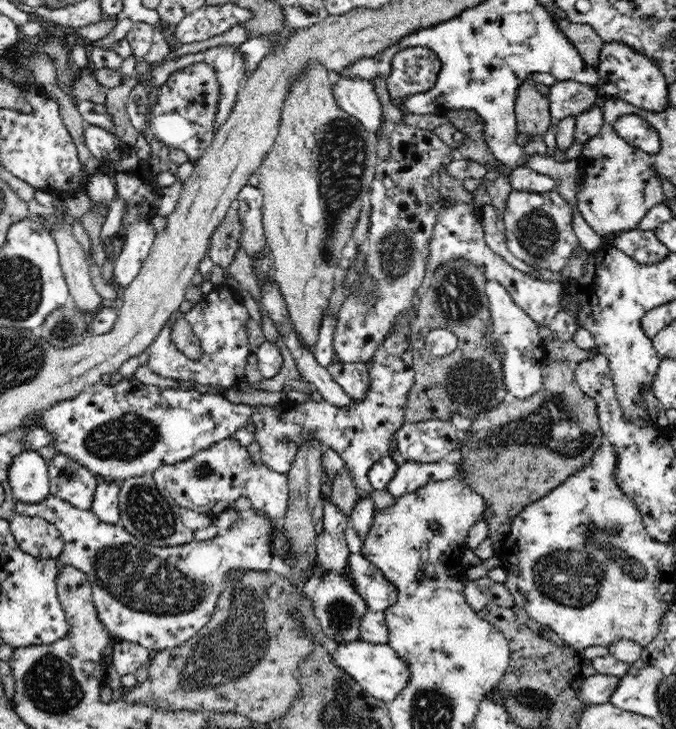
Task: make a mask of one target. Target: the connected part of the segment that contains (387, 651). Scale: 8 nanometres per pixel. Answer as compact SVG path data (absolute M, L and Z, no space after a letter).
M363 639L337 643L336 650L331 657L340 667L343 667L343 670L352 675L356 682L360 683L366 694L376 697L379 702L390 704L410 684L410 663L392 650L388 643L374 644Z

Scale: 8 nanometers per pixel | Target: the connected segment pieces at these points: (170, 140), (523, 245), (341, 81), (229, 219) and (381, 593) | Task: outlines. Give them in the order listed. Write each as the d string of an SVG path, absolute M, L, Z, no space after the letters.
M206 62L186 66L172 72L159 89L156 104L149 112L148 134L170 148L183 150L189 160L195 162L215 137L214 122L220 100L216 69Z
M512 189L506 200L502 223L509 252L536 270L559 274L569 264L570 258L579 252L579 240L573 229L572 205L556 190L532 192Z
M334 76L334 95L342 110L359 120L370 132L378 132L382 124L382 105L380 105L379 94L376 92L374 82Z
M234 201L231 208L227 210L227 216L217 226L217 229L212 233L211 241L209 242L210 259L215 265L222 268L230 268L230 264L235 258L240 244L240 237L243 226L239 217L239 204Z
M350 553L347 574L373 611L384 612L395 603L396 587L361 553Z

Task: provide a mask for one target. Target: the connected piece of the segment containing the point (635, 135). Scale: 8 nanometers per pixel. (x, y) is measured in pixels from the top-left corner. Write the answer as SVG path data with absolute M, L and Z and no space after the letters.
M628 113L627 116L620 117L613 128L629 145L636 146L637 149L650 154L660 150L660 137L645 118Z

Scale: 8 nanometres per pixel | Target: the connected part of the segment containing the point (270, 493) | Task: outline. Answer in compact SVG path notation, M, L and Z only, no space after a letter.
M235 438L222 439L192 458L157 467L152 479L166 489L175 503L198 514L213 517L232 506L240 496L249 498L253 509L263 509L271 518L281 522L288 508L289 486L287 474L265 468L261 461L254 462L245 446Z

